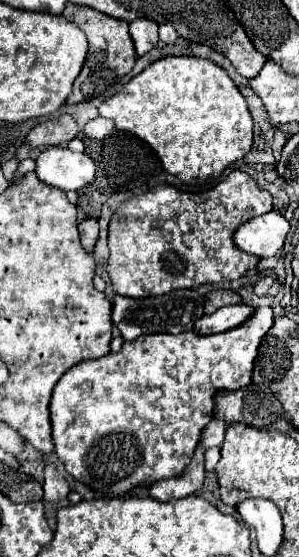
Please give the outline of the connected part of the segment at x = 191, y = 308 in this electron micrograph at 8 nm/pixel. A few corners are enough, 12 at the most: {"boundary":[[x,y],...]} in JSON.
{"boundary":[[176,289],[158,297],[116,295],[112,323],[124,341],[190,331],[204,295]]}

